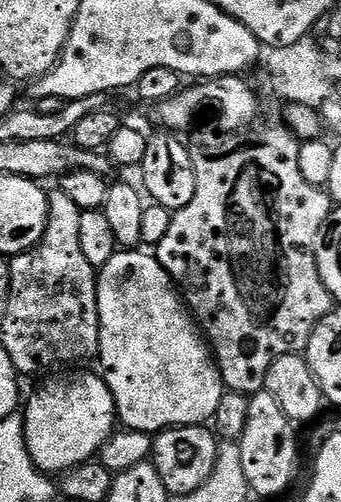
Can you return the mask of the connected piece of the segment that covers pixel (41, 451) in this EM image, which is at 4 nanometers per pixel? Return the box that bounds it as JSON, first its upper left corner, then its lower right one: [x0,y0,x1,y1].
[21,370,117,474]

